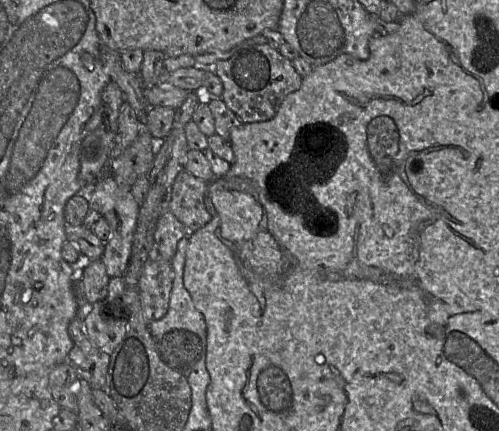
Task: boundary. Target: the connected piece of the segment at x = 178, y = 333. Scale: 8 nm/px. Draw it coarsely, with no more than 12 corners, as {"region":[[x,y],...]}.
{"region":[[173,278],[167,313],[149,323],[162,360],[187,377],[207,347],[203,314]]}

